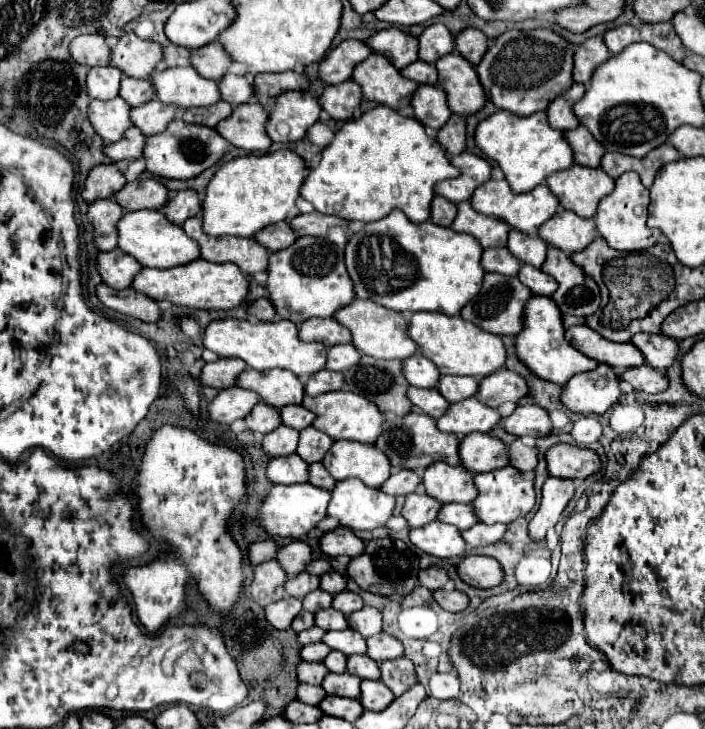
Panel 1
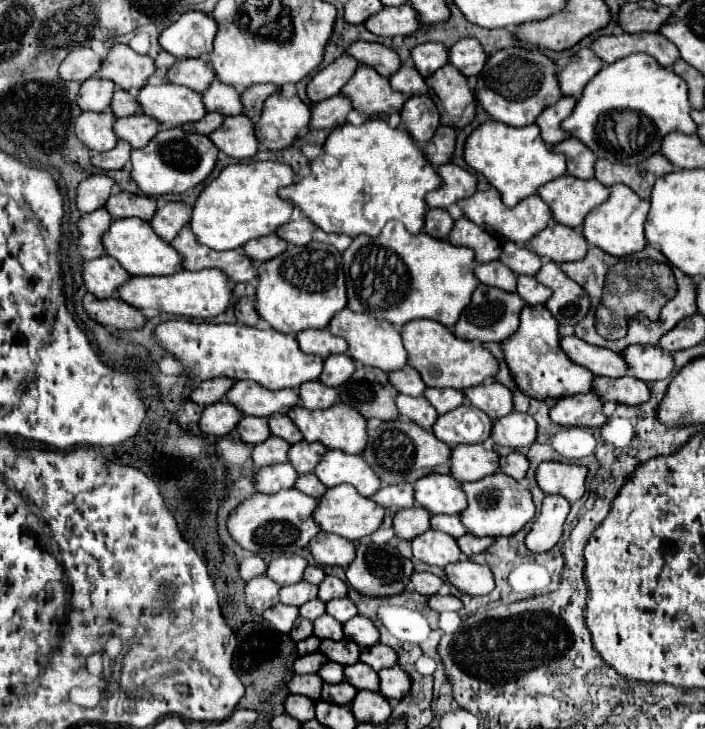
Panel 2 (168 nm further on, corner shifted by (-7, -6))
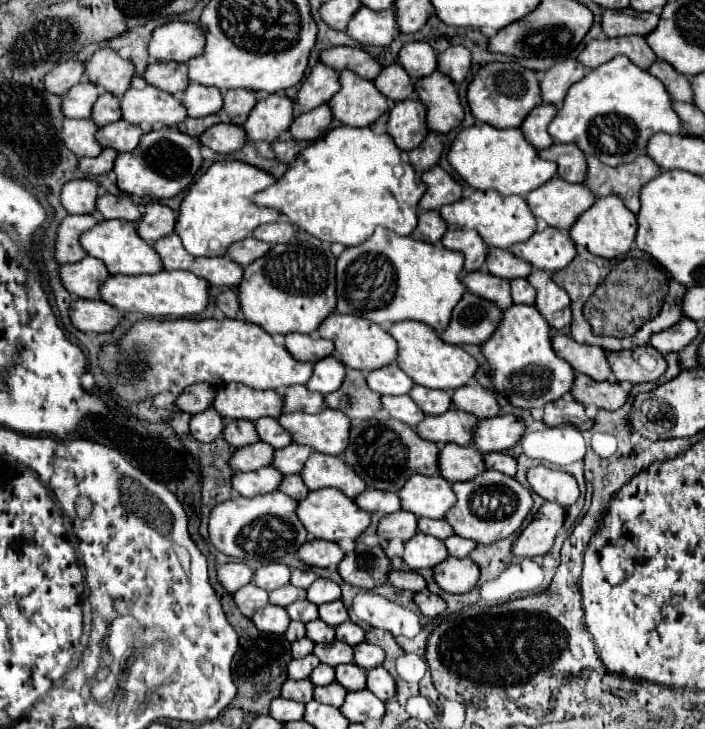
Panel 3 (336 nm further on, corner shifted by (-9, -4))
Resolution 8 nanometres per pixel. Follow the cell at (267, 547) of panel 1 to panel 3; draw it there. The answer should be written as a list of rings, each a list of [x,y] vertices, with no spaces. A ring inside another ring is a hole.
[[[230,562],[218,568],[218,582],[226,590],[226,594],[234,594],[236,590],[252,582],[252,576],[254,572],[242,562]]]

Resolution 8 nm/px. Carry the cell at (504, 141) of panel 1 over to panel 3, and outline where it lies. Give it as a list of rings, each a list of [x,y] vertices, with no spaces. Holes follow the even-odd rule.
[[[482,122],[458,132],[448,150],[448,162],[456,174],[474,190],[496,190],[504,196],[526,196],[556,174],[556,164],[538,158],[536,148],[526,142],[520,128],[498,130]]]

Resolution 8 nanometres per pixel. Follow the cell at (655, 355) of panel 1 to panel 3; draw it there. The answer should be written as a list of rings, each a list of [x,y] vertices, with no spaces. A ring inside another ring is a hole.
[[[652,346],[608,352],[608,362],[614,380],[630,384],[656,382],[666,370],[664,356]]]

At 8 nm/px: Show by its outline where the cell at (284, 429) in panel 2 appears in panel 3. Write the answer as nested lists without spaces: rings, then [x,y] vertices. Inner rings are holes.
[[[258,418],[258,422],[254,422],[254,426],[256,426],[260,440],[270,444],[272,448],[284,448],[284,446],[292,444],[290,434],[274,418]]]

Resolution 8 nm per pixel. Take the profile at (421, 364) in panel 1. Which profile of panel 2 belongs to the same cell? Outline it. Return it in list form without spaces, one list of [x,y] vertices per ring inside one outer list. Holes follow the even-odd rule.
[[[404,366],[402,370],[390,372],[390,382],[398,388],[398,392],[408,396],[422,396],[426,390],[424,380],[420,380],[420,374],[412,366]]]

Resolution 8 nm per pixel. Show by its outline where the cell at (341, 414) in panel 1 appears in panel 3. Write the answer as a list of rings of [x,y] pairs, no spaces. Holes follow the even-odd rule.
[[[324,408],[320,414],[280,414],[278,422],[290,432],[294,444],[310,446],[322,454],[340,456],[348,444],[350,420],[340,410]]]

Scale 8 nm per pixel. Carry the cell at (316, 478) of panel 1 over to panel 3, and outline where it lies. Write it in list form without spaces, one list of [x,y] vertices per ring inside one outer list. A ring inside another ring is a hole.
[[[298,474],[296,476],[284,476],[278,490],[284,492],[286,496],[294,498],[294,500],[304,500],[308,496],[308,488],[304,486],[304,482],[302,482],[302,478]]]

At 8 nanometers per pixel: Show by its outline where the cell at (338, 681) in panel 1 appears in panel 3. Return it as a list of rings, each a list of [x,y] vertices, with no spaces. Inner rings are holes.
[[[338,682],[314,688],[314,700],[322,702],[322,704],[328,704],[328,706],[334,706],[334,708],[342,706],[344,696],[346,696],[346,690],[342,686],[338,686]]]

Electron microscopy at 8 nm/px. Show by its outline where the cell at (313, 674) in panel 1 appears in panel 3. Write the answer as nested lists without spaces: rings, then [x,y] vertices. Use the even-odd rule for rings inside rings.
[[[286,680],[282,684],[280,696],[286,700],[296,700],[296,702],[308,704],[312,700],[312,692],[314,692],[314,686],[310,684],[310,680]]]

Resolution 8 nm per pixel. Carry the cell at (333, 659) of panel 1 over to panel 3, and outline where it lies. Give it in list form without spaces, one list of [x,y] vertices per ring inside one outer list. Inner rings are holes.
[[[318,664],[314,668],[314,674],[310,674],[308,678],[314,686],[326,686],[326,684],[332,684],[334,682],[334,668],[332,666],[326,666],[326,664]]]

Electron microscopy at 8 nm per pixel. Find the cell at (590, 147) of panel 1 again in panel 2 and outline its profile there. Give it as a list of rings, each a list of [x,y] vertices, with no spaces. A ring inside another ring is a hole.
[[[568,138],[556,146],[552,146],[554,152],[562,152],[566,156],[568,162],[568,174],[582,178],[582,180],[590,180],[592,176],[592,164],[596,164],[596,154],[586,146],[580,144],[580,140],[576,138]]]

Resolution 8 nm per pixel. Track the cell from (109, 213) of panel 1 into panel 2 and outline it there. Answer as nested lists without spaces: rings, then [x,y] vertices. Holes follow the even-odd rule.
[[[100,208],[92,214],[84,214],[78,228],[80,228],[80,248],[78,252],[82,254],[84,260],[92,260],[92,258],[100,258],[104,256],[104,244],[102,244],[102,236],[104,232],[110,228],[110,224],[114,222],[114,218],[108,214],[106,208]]]

